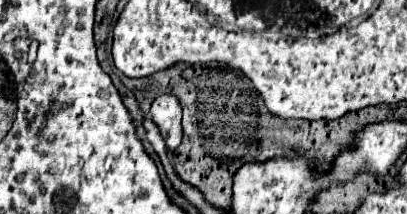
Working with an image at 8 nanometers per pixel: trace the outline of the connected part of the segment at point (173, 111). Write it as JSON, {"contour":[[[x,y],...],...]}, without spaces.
{"contour":[[[160,95],[154,99],[150,115],[154,123],[160,127],[160,133],[166,141],[168,149],[176,149],[182,139],[182,107],[174,95]]]}

